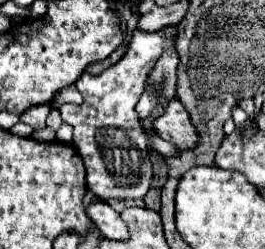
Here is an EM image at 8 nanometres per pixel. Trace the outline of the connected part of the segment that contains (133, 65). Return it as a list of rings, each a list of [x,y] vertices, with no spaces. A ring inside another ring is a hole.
[[[167,27],[165,31],[153,31],[144,32],[141,29],[135,29],[133,37],[131,37],[131,45],[125,53],[125,57],[109,67],[107,71],[99,73],[99,75],[81,75],[81,79],[75,83],[79,93],[83,95],[83,105],[75,107],[73,109],[73,117],[63,117],[65,123],[69,123],[73,127],[73,145],[79,149],[79,155],[83,157],[85,161],[85,167],[87,167],[87,187],[97,195],[101,197],[103,201],[107,199],[139,199],[139,197],[145,197],[145,193],[151,189],[151,183],[153,183],[153,163],[151,163],[151,157],[149,157],[149,141],[143,133],[143,127],[141,127],[141,121],[135,113],[135,105],[145,89],[145,81],[147,81],[147,75],[153,67],[153,63],[159,59],[161,55],[161,47],[165,47],[165,43],[169,39],[175,39],[177,35],[177,27]]]

